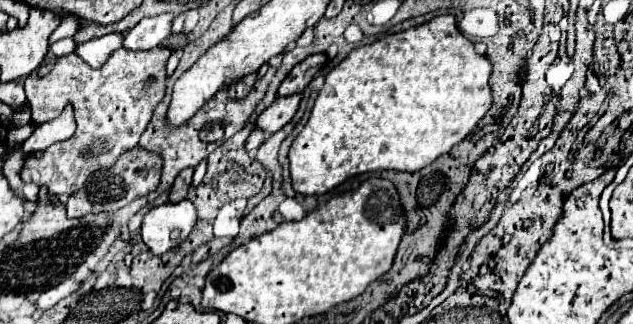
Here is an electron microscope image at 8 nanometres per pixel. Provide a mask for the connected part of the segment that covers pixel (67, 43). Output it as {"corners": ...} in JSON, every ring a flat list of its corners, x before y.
{"corners":[[62,38,62,40,56,40,56,42,50,46,52,54,56,54,56,56,70,54,70,52,74,52,74,48,76,48,76,44,74,44,74,40,72,40,72,38]]}

